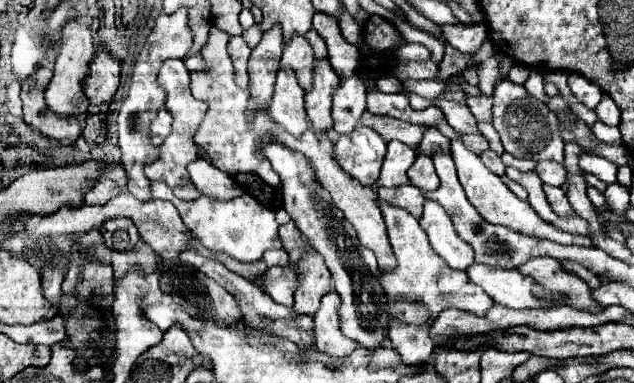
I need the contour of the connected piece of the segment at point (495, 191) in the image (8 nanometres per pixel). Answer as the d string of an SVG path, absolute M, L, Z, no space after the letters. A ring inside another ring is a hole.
M452 139L450 141L450 151L452 151L452 157L456 161L456 169L458 169L458 181L460 185L464 187L464 193L468 197L468 201L476 207L476 211L490 223L498 223L498 225L506 225L514 231L520 231L520 233L526 233L526 235L538 235L538 237L546 237L550 241L558 241L562 245L594 245L590 241L590 237L582 237L582 235L572 235L572 233L566 233L566 231L560 231L556 229L554 225L542 221L534 209L528 205L528 201L520 201L516 195L512 195L512 191L504 185L504 181L494 175L490 169L486 169L486 165L482 163L480 155L472 153L464 143L462 139Z

